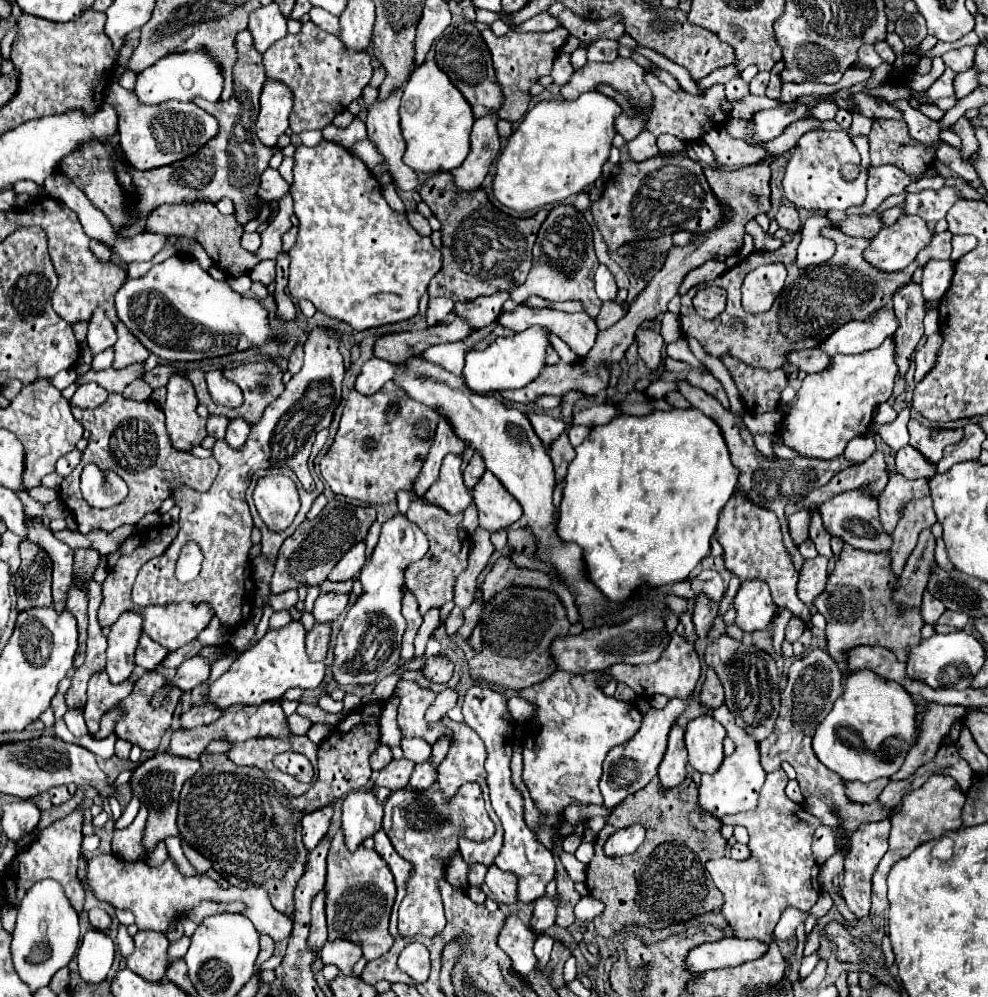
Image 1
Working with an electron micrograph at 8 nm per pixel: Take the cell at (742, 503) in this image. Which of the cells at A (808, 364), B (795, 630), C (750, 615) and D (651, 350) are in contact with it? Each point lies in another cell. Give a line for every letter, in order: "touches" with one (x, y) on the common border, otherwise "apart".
A: apart
B: touches (800, 617)
C: touches (767, 586)
D: apart

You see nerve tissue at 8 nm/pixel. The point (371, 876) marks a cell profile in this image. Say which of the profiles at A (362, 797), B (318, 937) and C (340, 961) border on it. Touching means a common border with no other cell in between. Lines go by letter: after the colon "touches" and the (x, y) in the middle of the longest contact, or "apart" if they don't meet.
A: touches (345, 842)
B: touches (325, 915)
C: touches (349, 940)

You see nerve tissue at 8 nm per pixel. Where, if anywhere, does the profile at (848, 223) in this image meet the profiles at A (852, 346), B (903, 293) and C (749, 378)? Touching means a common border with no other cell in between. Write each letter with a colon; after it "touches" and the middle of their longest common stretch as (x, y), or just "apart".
A: apart
B: apart
C: apart

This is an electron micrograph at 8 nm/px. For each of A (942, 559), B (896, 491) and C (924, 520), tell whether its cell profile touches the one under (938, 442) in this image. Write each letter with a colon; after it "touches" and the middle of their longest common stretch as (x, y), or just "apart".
A: apart
B: apart
C: apart

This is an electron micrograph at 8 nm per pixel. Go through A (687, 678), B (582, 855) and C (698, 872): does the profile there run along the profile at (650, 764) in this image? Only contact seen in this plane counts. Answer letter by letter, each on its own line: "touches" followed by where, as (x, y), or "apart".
A: touches (679, 698)
B: apart
C: touches (635, 792)

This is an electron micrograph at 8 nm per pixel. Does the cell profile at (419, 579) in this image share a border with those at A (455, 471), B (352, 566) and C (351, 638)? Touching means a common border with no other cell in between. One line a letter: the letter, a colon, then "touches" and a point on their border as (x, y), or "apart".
A: touches (441, 507)
B: apart
C: touches (427, 549)

